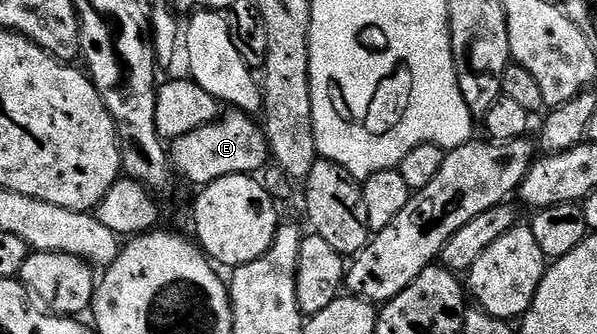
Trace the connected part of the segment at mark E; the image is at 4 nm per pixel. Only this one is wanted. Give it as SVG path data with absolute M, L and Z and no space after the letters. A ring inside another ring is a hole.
M232 108L224 113L221 113L215 122L207 122L204 126L194 128L194 132L186 132L182 136L171 139L170 161L173 171L179 177L181 174L186 181L193 182L196 188L206 187L214 180L225 178L226 176L234 176L235 174L256 176L265 169L265 167L263 168L264 165L269 165L268 137L264 134L263 125L253 115L246 114L243 110Z

